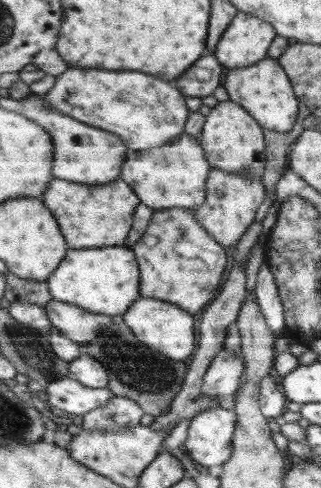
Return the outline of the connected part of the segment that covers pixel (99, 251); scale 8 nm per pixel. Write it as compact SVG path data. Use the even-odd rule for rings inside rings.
M126 245L70 250L60 268L49 279L56 299L69 302L96 314L122 316L138 300L138 264Z

